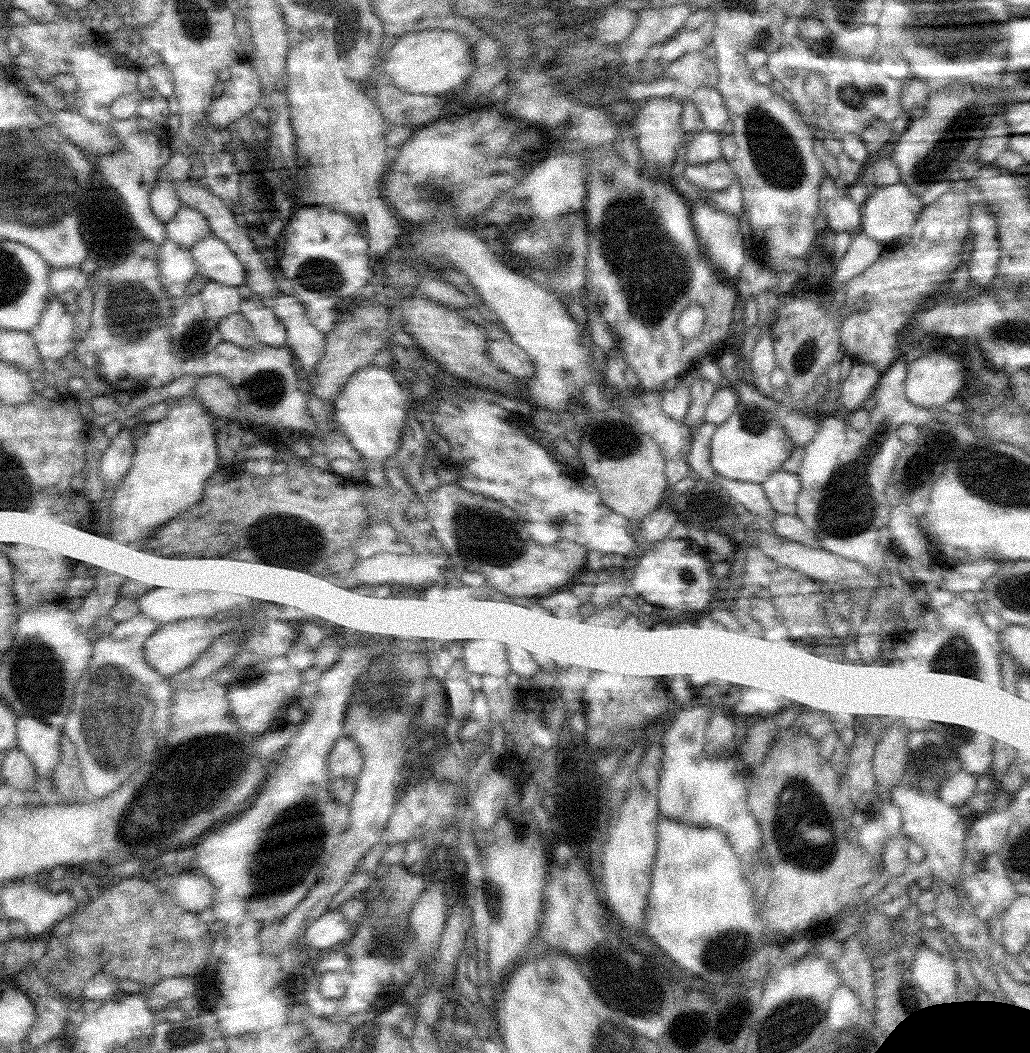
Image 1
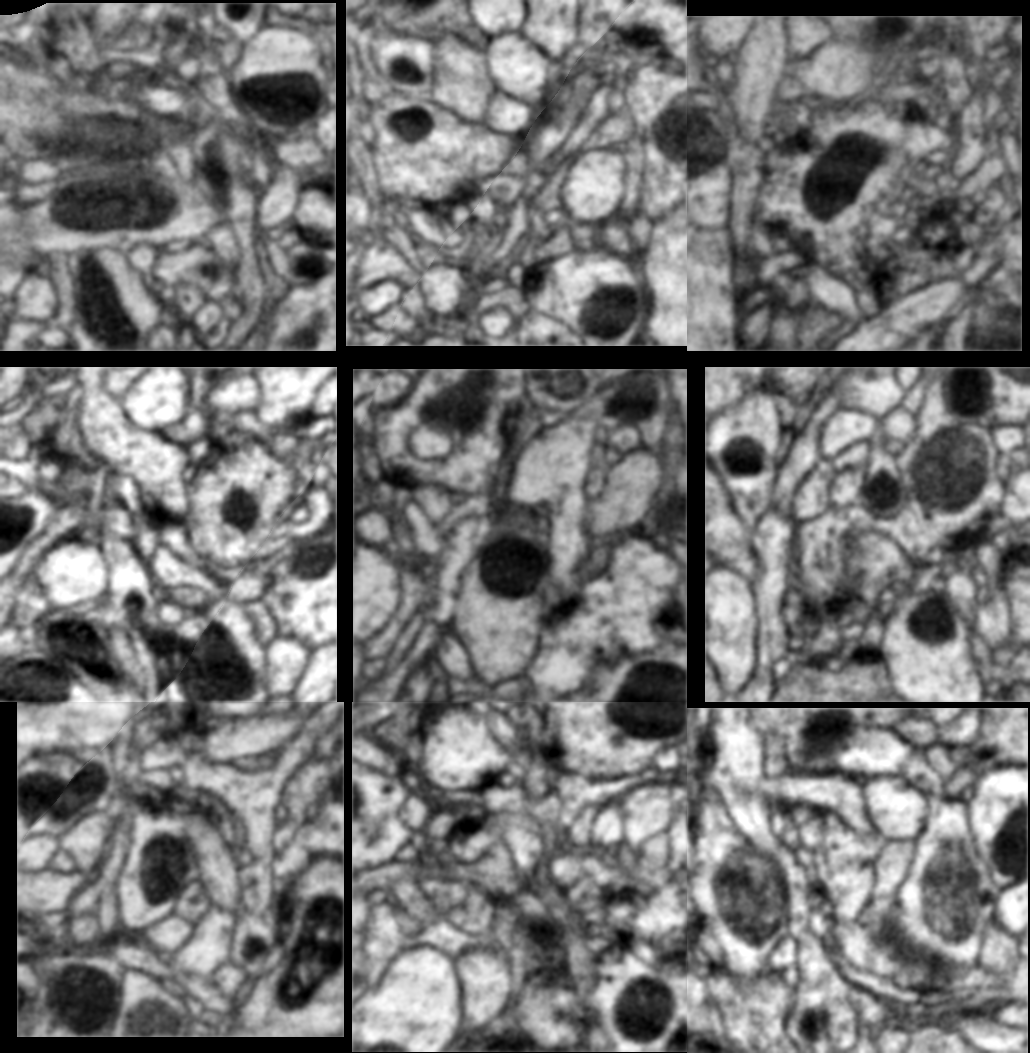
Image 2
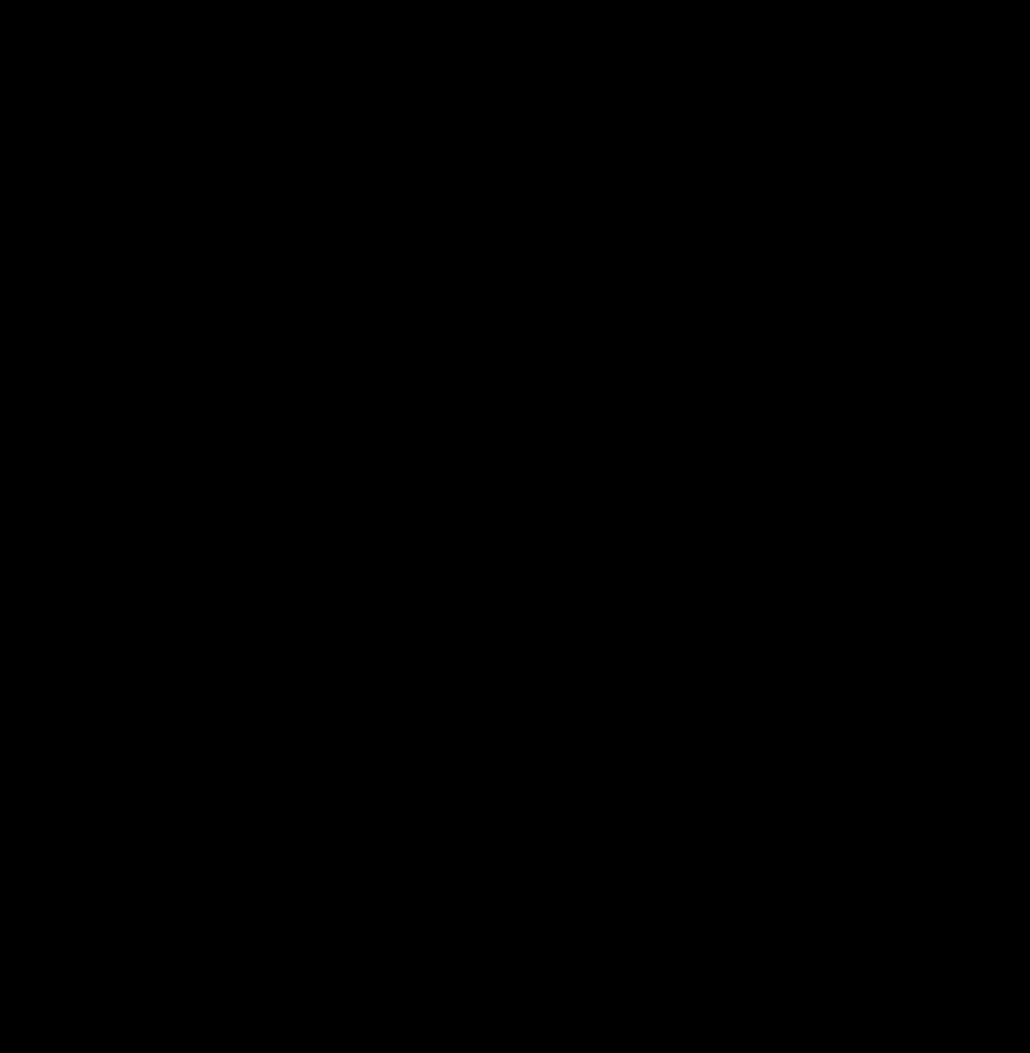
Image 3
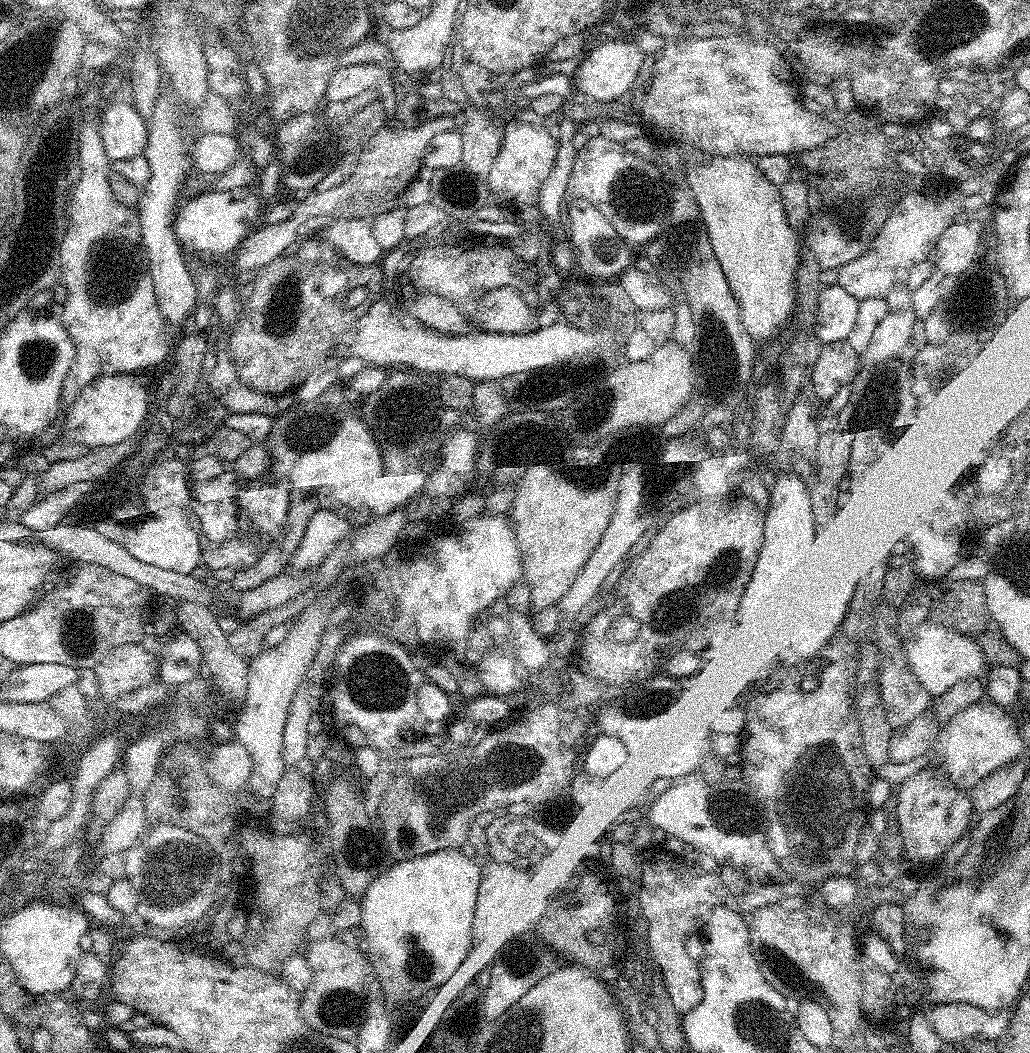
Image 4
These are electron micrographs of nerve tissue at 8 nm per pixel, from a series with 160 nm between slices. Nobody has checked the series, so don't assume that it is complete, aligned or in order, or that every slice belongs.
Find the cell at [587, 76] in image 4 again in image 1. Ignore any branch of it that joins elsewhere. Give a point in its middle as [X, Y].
[426, 62]

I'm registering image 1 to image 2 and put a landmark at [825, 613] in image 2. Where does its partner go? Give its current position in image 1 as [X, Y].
[269, 426]

